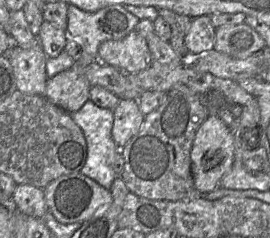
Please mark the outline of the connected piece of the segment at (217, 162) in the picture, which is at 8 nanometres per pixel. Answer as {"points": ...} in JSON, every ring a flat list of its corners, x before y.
{"points":[[208,116,199,126,190,152,194,185,200,195,220,187,221,179,230,171,234,162,234,141,231,132,222,120]]}

